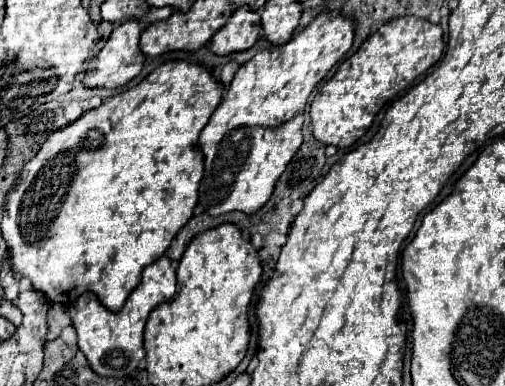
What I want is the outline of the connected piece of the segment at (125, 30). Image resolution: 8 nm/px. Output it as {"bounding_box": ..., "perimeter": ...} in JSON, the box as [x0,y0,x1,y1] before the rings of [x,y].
{"bounding_box":[82,19,144,89],"perimeter":[[[130,19],[130,23],[118,25],[112,31],[110,39],[106,41],[104,49],[88,63],[82,85],[88,89],[94,89],[94,87],[116,89],[116,87],[124,87],[126,83],[130,83],[142,71],[142,65],[144,65],[144,55],[138,47],[138,39],[140,39],[140,25],[134,23],[134,19]]]}

